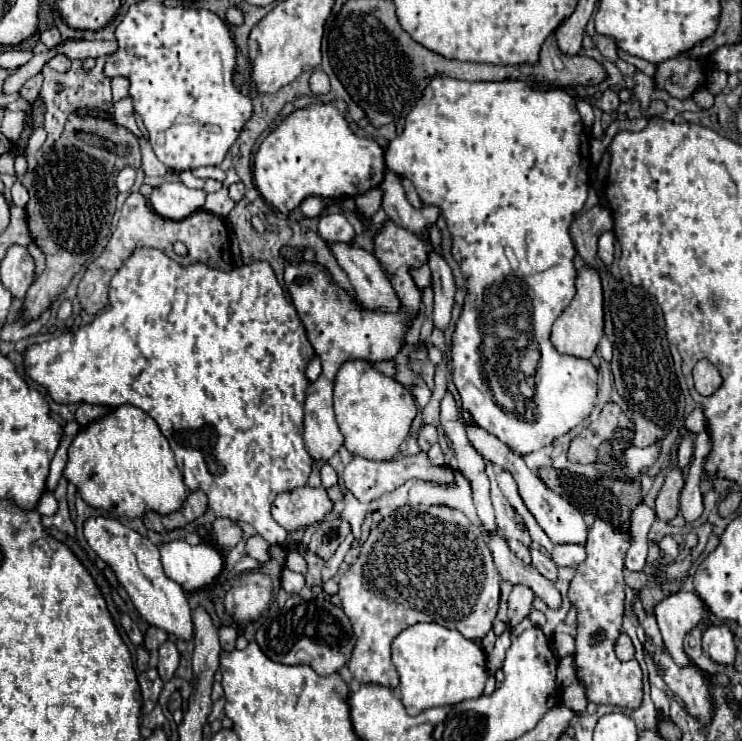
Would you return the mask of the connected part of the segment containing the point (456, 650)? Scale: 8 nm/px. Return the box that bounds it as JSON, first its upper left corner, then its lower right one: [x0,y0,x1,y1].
[393,623,487,715]

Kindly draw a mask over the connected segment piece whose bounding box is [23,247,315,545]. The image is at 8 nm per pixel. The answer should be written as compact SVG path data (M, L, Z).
M141 247L123 263L123 267L111 279L109 307L105 311L101 311L89 325L79 327L75 333L69 331L51 341L29 345L23 351L23 363L25 363L25 373L35 383L43 385L55 403L93 403L93 405L109 405L109 407L119 407L119 405L129 403L129 405L143 409L147 415L155 419L161 433L167 437L175 453L177 467L183 473L185 485L191 491L193 489L205 491L209 499L209 509L215 513L215 517L227 517L231 521L251 523L265 541L269 541L271 545L275 543L283 545L287 531L281 529L277 521L273 521L271 503L279 493L293 491L295 487L303 487L311 473L313 461L303 443L303 401L305 401L305 389L309 385L305 377L305 367L307 367L307 361L313 357L313 353L315 351L307 339L305 327L295 307L285 299L283 289L277 283L277 277L269 263L255 261L255 263L249 263L249 265L243 265L243 267L237 267L225 273L225 271L211 269L201 263L181 267L179 263L169 259L163 251Z

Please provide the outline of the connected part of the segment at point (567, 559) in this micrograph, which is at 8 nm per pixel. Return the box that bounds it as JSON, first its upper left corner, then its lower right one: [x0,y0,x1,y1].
[551,545,585,567]

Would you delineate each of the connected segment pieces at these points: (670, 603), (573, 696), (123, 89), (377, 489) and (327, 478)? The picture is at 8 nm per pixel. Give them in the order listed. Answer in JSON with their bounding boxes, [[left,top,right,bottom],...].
[[655,593,713,667],[563,681,587,713],[111,77,129,101],[343,451,455,503],[321,463,337,489]]

